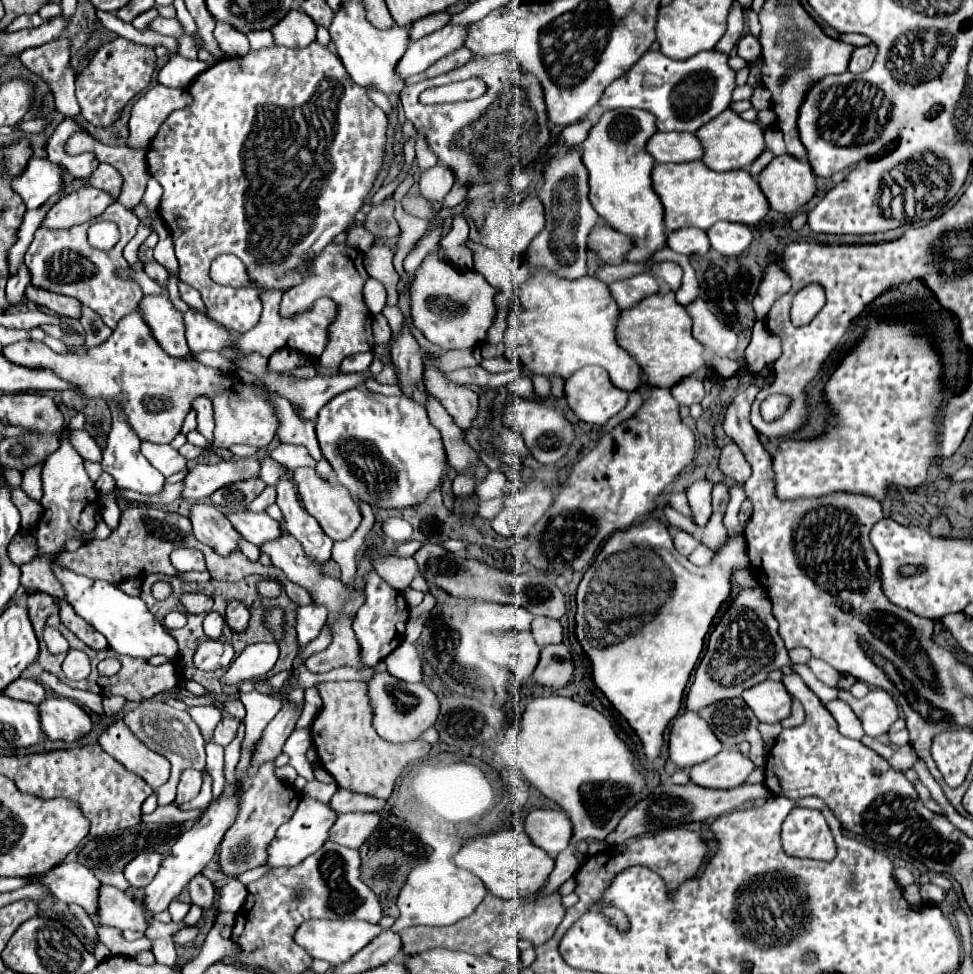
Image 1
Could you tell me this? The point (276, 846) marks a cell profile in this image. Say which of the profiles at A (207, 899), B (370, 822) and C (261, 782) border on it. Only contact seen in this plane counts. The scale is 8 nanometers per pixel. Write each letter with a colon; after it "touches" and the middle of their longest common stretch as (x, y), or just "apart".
A: apart
B: touches (332, 826)
C: touches (278, 829)

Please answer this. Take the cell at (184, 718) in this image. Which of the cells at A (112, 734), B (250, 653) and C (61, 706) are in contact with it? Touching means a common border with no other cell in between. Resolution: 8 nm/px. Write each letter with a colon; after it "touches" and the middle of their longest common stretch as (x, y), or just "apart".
A: touches (152, 750)
B: apart
C: apart

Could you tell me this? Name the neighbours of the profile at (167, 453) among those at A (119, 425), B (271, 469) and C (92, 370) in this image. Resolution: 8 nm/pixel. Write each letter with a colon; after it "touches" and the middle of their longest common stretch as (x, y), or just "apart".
A: touches (150, 462)
B: apart
C: touches (154, 442)

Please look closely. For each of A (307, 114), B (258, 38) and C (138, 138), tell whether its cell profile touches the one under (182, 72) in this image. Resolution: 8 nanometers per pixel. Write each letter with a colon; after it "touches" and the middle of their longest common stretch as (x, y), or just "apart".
A: touches (197, 76)
B: apart
C: touches (171, 86)

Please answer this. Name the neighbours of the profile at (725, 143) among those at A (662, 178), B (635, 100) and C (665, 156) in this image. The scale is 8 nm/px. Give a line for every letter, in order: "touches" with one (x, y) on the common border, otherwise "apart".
A: touches (721, 171)
B: touches (712, 119)
C: touches (702, 145)

